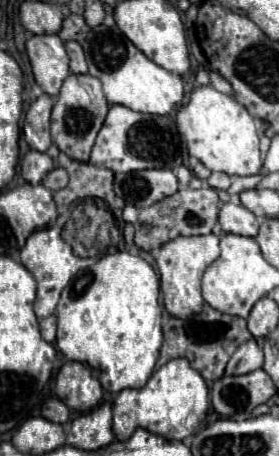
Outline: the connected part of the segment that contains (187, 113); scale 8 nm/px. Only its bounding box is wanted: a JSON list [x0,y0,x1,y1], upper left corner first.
[175,85,263,175]

